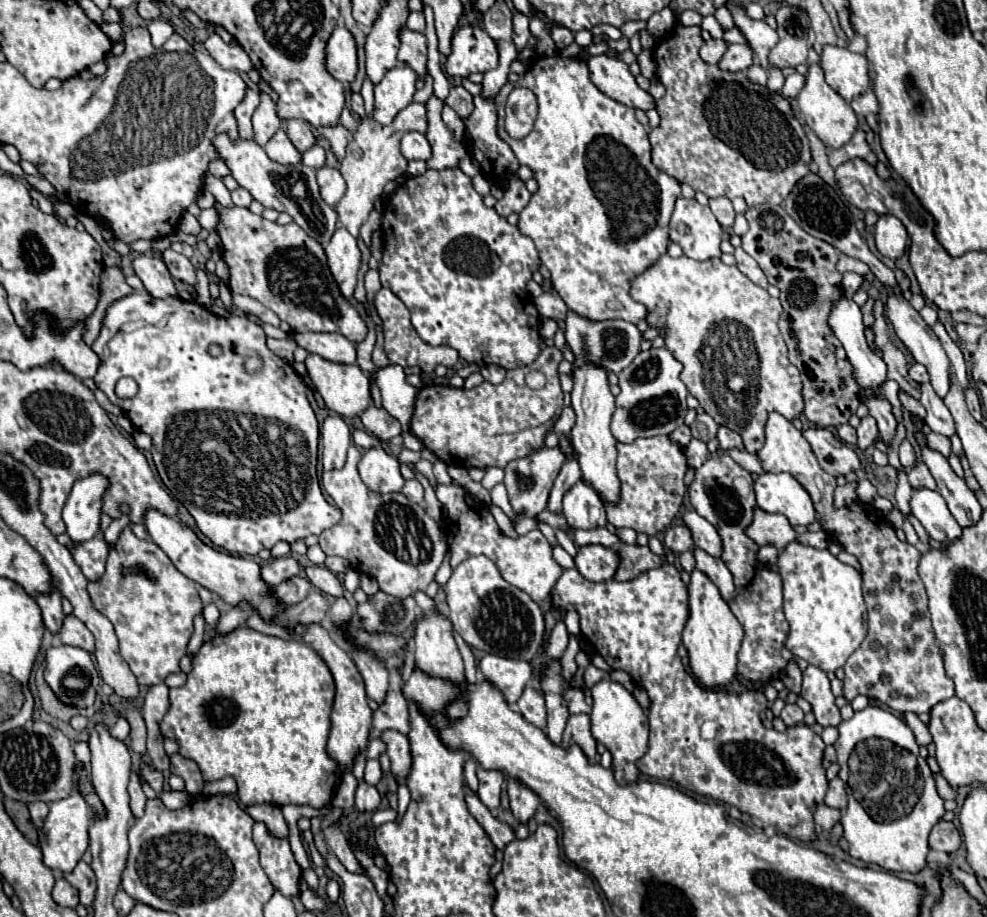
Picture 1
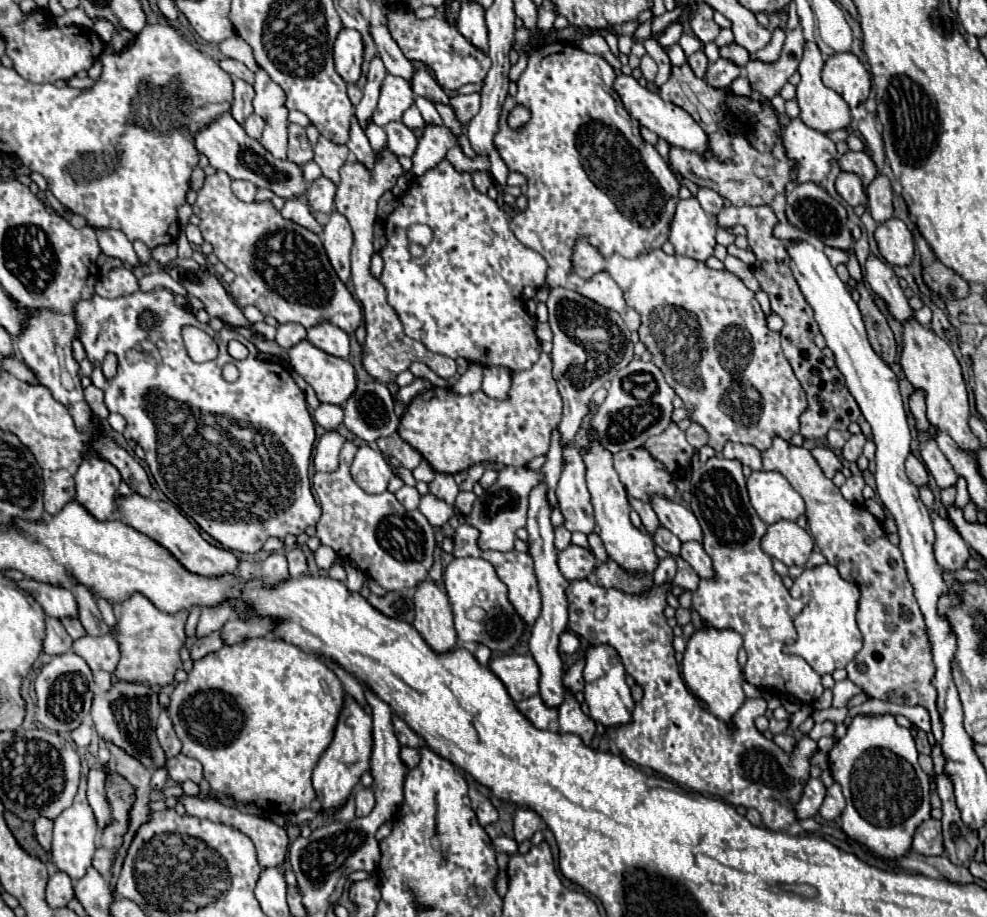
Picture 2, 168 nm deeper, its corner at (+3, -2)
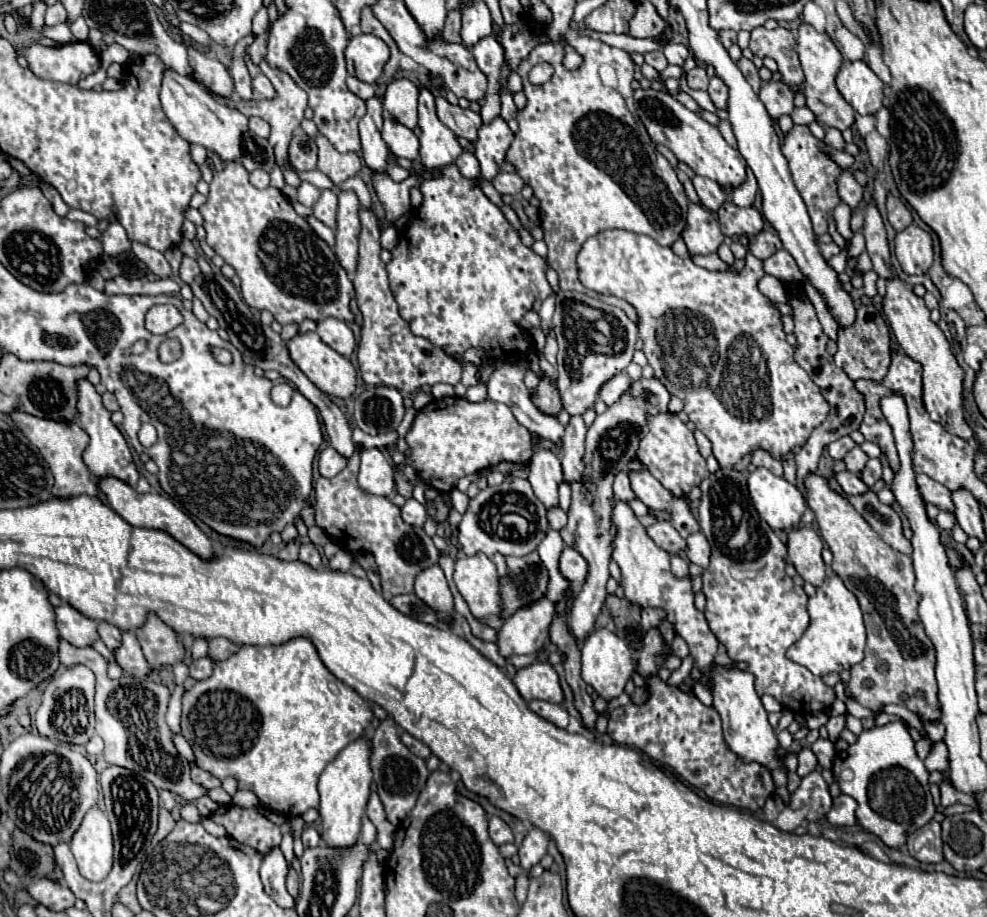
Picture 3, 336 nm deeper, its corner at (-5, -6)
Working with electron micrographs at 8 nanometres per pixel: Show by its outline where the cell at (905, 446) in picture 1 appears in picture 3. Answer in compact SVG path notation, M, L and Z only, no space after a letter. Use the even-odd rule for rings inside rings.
M916 475L916 485L920 489L920 495L924 503L936 505L940 511L954 513L954 503L952 503L952 493L938 481L926 477L926 475Z

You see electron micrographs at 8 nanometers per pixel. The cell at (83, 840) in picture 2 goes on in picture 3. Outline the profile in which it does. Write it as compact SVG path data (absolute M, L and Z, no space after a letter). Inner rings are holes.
M92 807L84 817L80 829L74 833L70 849L76 857L82 877L88 881L102 881L112 869L112 831L108 817Z

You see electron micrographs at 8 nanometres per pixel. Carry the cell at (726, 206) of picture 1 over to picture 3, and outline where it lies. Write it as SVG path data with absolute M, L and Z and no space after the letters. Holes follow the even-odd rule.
M694 175L692 183L694 183L694 189L696 189L698 197L700 197L700 203L708 211L718 211L720 205L726 201L726 193L718 187L716 181L712 181L708 177L702 177L702 175Z

